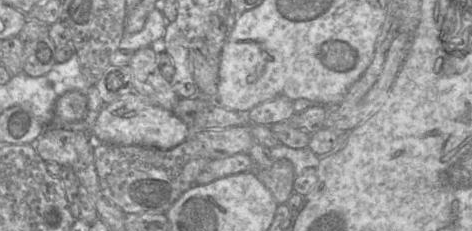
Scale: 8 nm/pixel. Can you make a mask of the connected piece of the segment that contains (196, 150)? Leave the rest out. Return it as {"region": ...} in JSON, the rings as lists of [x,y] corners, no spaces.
{"region":[[[90,135],[99,184],[104,195],[123,212],[130,214],[166,214],[170,207],[191,187],[211,161],[201,144],[188,138],[170,150],[139,145],[104,143]]]}

